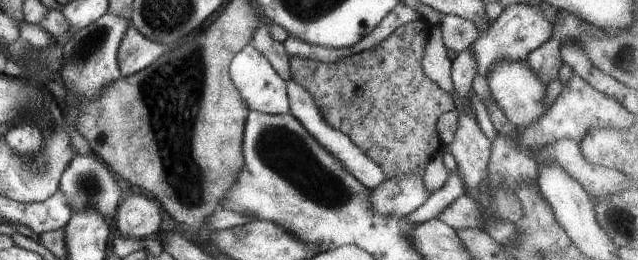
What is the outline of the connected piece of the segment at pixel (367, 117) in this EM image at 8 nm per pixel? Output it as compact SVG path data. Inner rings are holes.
M422 18L409 21L396 27L374 47L344 56L334 63L290 57L291 80L310 93L319 114L330 127L346 135L368 159L382 169L384 180L392 179L396 175L422 177L426 163L442 146L435 128L438 116L455 109L454 101L448 92L440 89L422 71L422 55L430 28L429 23Z

